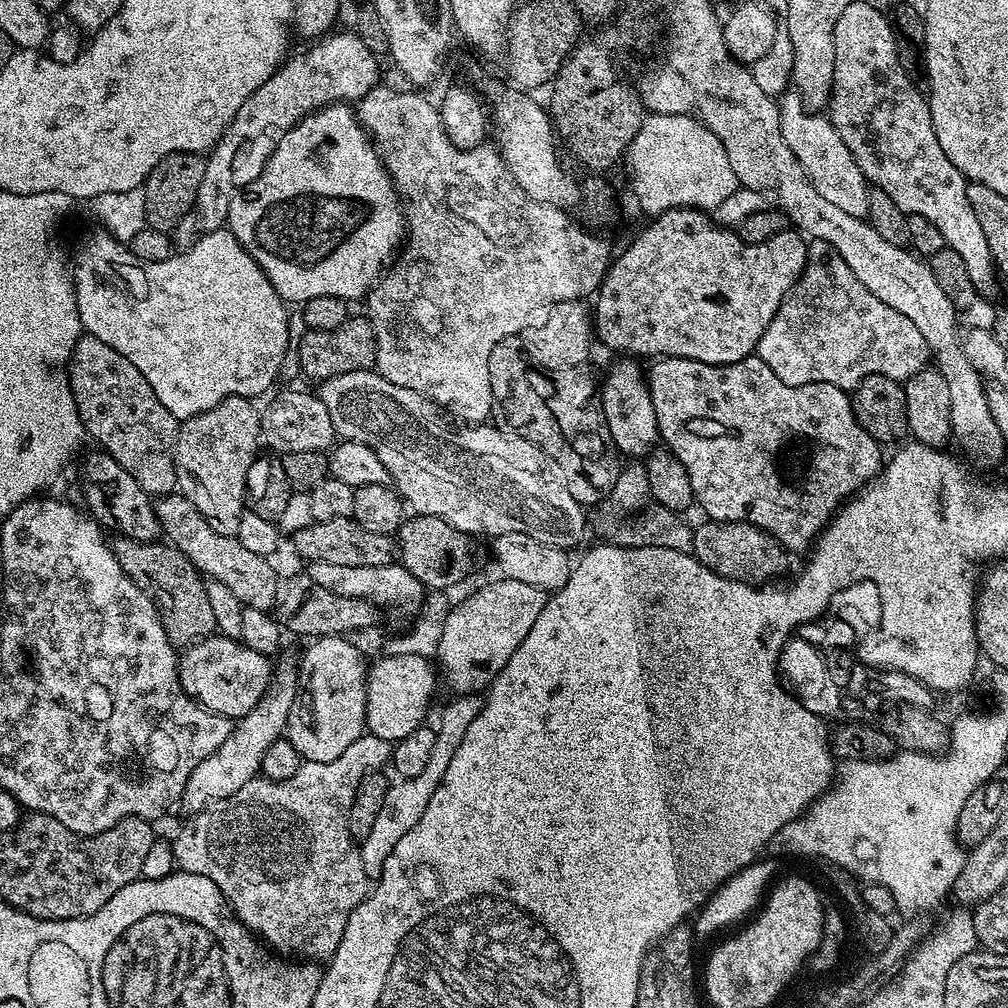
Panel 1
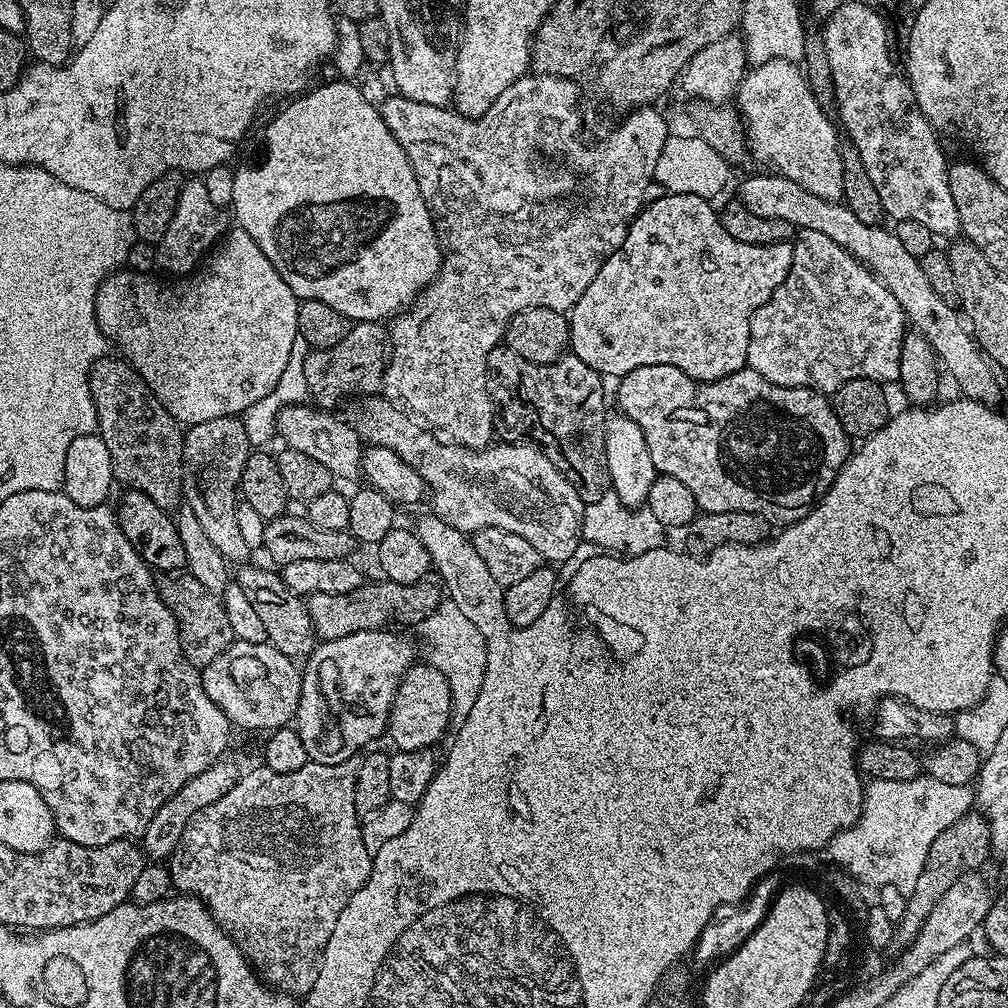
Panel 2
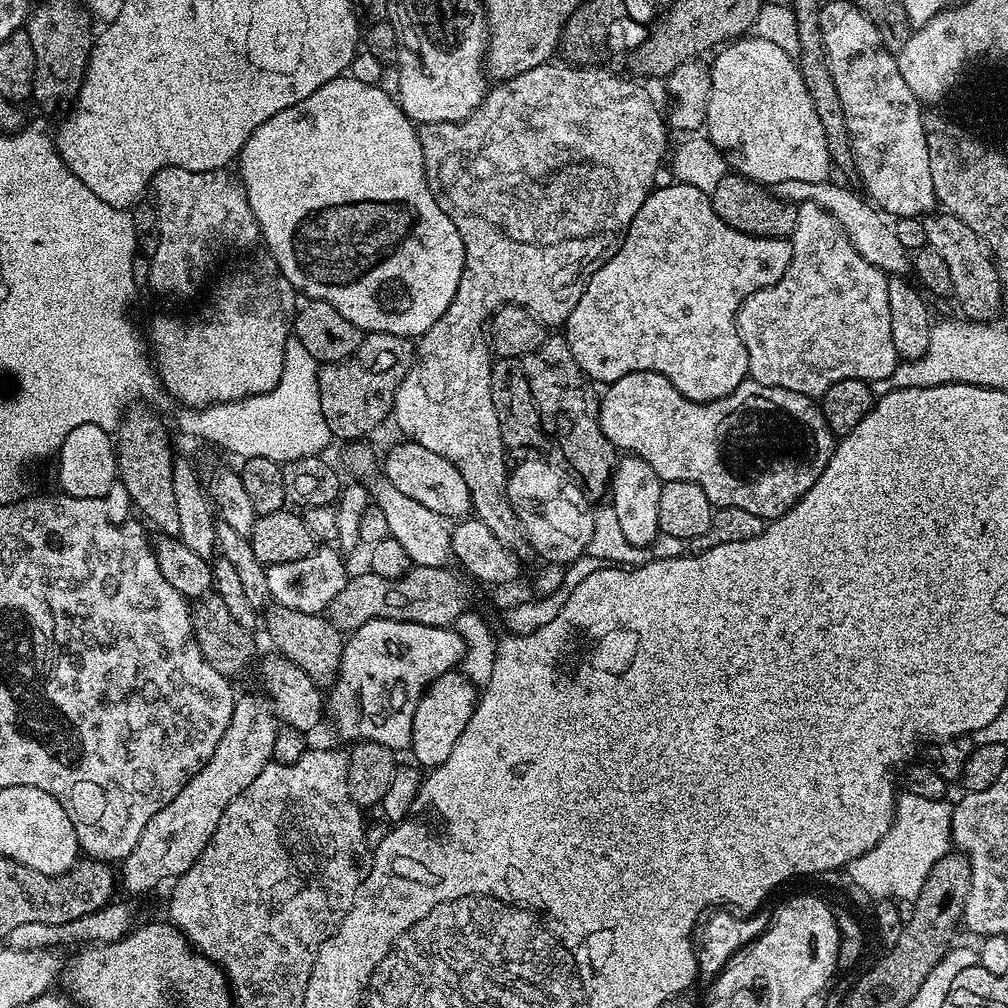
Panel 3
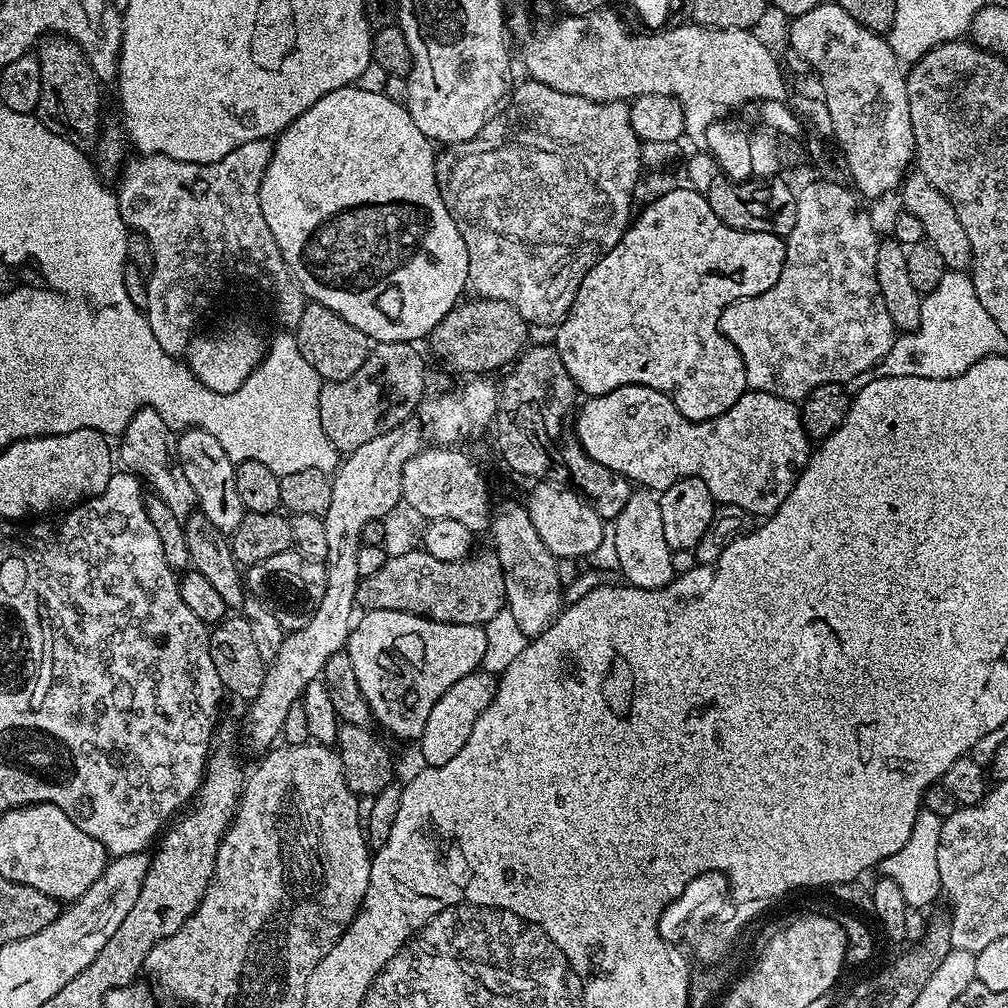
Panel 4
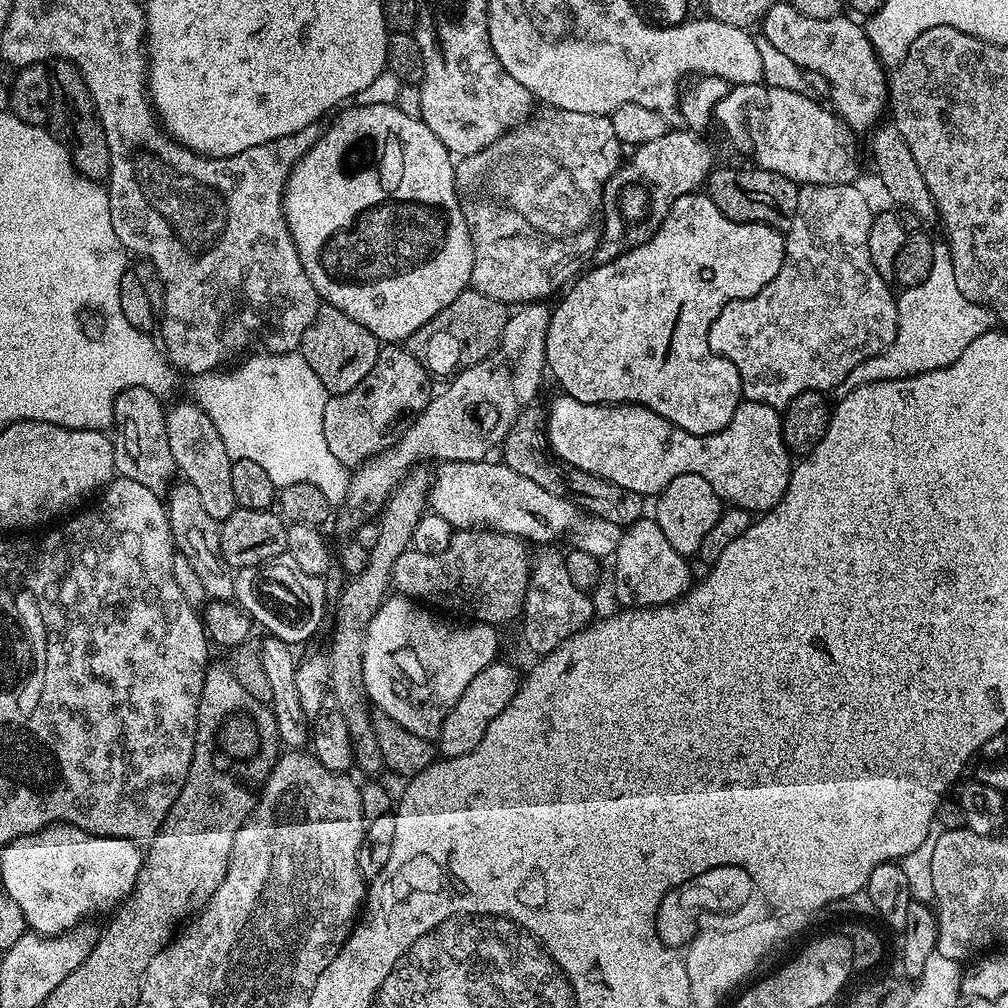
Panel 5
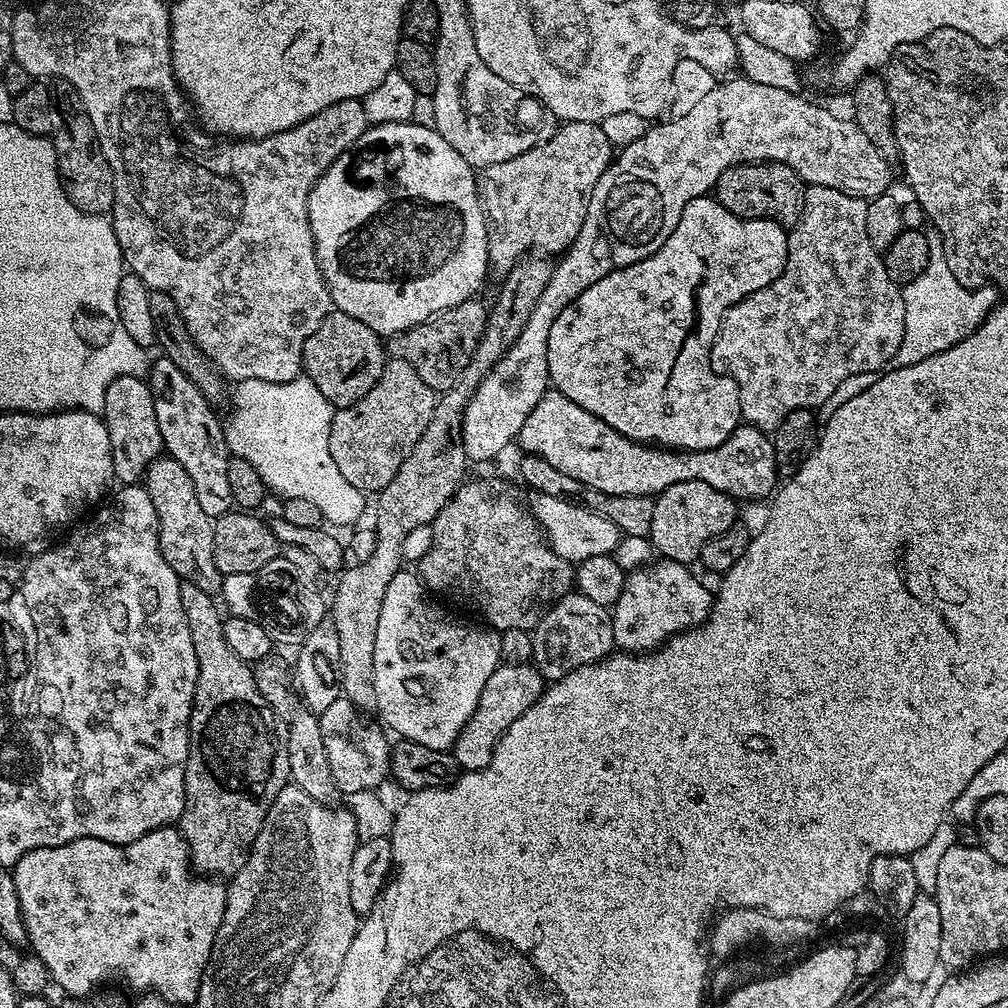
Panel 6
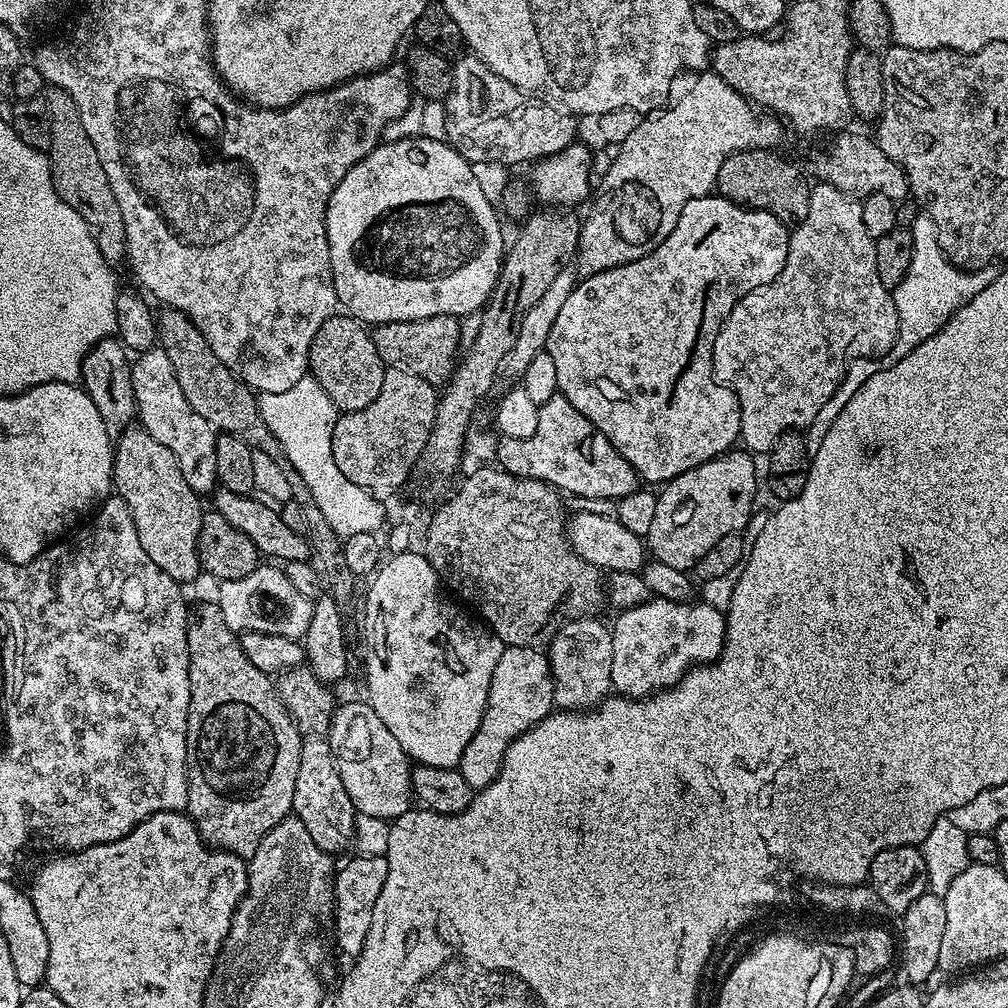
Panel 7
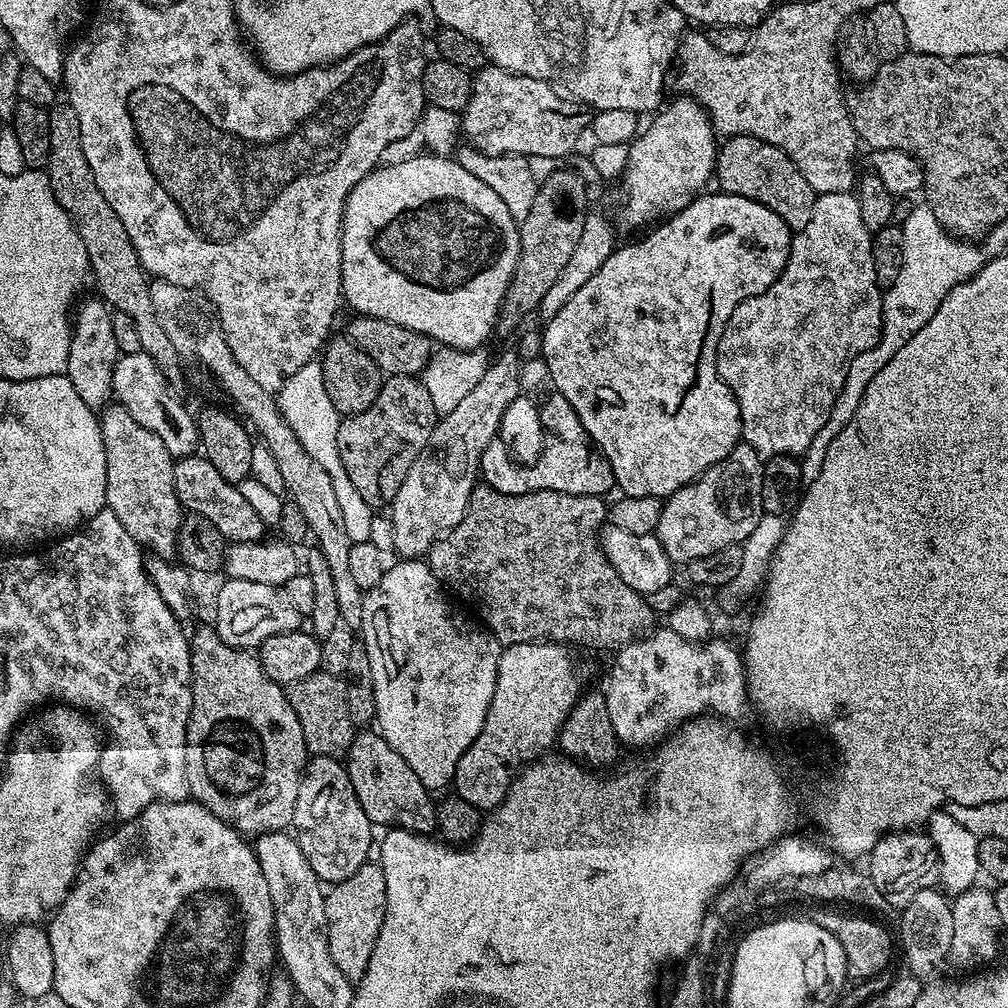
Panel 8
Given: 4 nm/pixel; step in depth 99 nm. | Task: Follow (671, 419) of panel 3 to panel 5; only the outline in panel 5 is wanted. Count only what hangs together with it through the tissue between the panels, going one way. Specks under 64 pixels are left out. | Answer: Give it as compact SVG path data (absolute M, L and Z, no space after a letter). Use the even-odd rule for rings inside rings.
M557 395L558 398L546 412L548 442L553 452L578 470L586 470L586 474L594 474L619 488L634 490L645 498L655 497L663 492L674 478L682 474L698 474L714 486L721 501L733 508L745 508L753 514L770 511L783 498L788 489L794 467L793 453L788 451L784 441L784 425L777 409L769 404L744 400L734 410L734 418L722 430L705 436L695 436L678 426L674 426L666 418L662 418L641 404L587 404L578 402L573 396Z

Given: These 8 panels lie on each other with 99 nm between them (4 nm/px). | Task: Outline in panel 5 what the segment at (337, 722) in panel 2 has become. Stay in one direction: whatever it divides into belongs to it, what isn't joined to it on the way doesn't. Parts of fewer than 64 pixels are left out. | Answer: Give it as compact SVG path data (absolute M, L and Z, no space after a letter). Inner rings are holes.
M389 595L374 618L370 618L370 626L364 635L362 674L364 691L375 707L390 714L398 726L406 726L410 734L435 741L440 735L446 714L450 714L458 698L462 698L466 686L470 686L474 677L497 659L496 651L500 648L500 640L496 637L497 629L491 624L472 622L467 625L469 628L451 628L450 625L435 620L431 614L433 615L427 607L417 607L407 596Z

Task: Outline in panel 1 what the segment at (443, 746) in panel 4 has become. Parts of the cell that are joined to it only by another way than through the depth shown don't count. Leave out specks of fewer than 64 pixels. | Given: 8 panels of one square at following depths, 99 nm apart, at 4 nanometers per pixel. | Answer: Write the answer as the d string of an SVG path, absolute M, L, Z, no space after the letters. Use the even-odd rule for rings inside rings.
M387 654L381 660L371 661L368 668L368 685L366 686L366 728L369 733L383 740L398 741L418 730L425 723L428 707L432 704L432 695L436 692L436 672L431 668L429 657L418 654Z

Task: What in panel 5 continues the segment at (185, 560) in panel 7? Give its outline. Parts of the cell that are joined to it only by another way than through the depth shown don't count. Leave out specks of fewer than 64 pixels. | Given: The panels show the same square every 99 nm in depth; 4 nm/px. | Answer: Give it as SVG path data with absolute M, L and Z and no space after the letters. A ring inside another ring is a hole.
M187 482L178 484L166 496L168 521L172 527L175 551L186 557L190 566L194 566L198 578L202 578L202 586L206 586L211 599L232 600L236 594L236 581L220 556L220 524L214 518L210 518L210 514L206 514L205 508L202 507L202 498L192 484Z

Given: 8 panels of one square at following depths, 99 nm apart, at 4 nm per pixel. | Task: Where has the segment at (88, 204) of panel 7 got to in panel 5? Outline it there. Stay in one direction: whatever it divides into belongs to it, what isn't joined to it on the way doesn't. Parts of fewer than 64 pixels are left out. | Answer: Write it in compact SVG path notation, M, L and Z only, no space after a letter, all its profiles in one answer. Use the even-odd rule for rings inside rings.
M54 60L50 64L52 78L52 98L55 104L54 132L63 140L69 154L72 156L72 164L88 180L104 182L111 172L110 150L106 146L106 134L102 130L102 122L96 119L92 107L90 90L82 78L82 74L76 69L76 65L69 60Z

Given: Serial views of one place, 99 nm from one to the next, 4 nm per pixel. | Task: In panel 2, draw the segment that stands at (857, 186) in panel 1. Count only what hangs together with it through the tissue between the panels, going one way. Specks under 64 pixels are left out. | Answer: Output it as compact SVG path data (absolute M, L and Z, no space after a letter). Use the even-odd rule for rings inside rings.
M784 59L765 60L745 71L735 93L735 103L744 121L747 147L760 160L769 160L771 167L781 176L789 176L798 186L806 186L810 194L818 194L818 198L827 200L844 200L842 188L842 158L840 157L841 137L828 118L825 107L814 98L808 80L799 65L786 62Z

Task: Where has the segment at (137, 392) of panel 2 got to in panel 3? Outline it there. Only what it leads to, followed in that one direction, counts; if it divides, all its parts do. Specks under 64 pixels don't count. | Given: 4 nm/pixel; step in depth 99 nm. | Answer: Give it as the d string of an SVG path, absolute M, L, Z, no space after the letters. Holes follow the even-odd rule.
M129 411L121 419L114 432L119 483L127 490L135 511L149 525L152 523L157 528L155 530L157 533L176 534L178 533L178 506L174 499L172 481L174 453L168 445L168 432L158 417L151 416L148 412L131 412Z

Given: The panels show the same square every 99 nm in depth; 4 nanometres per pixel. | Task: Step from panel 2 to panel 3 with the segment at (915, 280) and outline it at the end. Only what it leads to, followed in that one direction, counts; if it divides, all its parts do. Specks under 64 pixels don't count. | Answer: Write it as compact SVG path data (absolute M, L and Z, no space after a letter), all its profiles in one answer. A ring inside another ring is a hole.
M783 180L774 185L774 191L778 198L788 200L791 204L799 206L809 203L826 210L832 215L836 225L846 234L854 250L858 250L858 254L862 254L862 258L866 258L870 266L880 269L885 274L891 274L893 277L903 277L905 275L903 272L907 273L910 268L910 253L902 246L902 242L898 242L898 234L894 234L889 217L869 203L863 195L860 197L848 188L832 183L815 184L814 182Z

